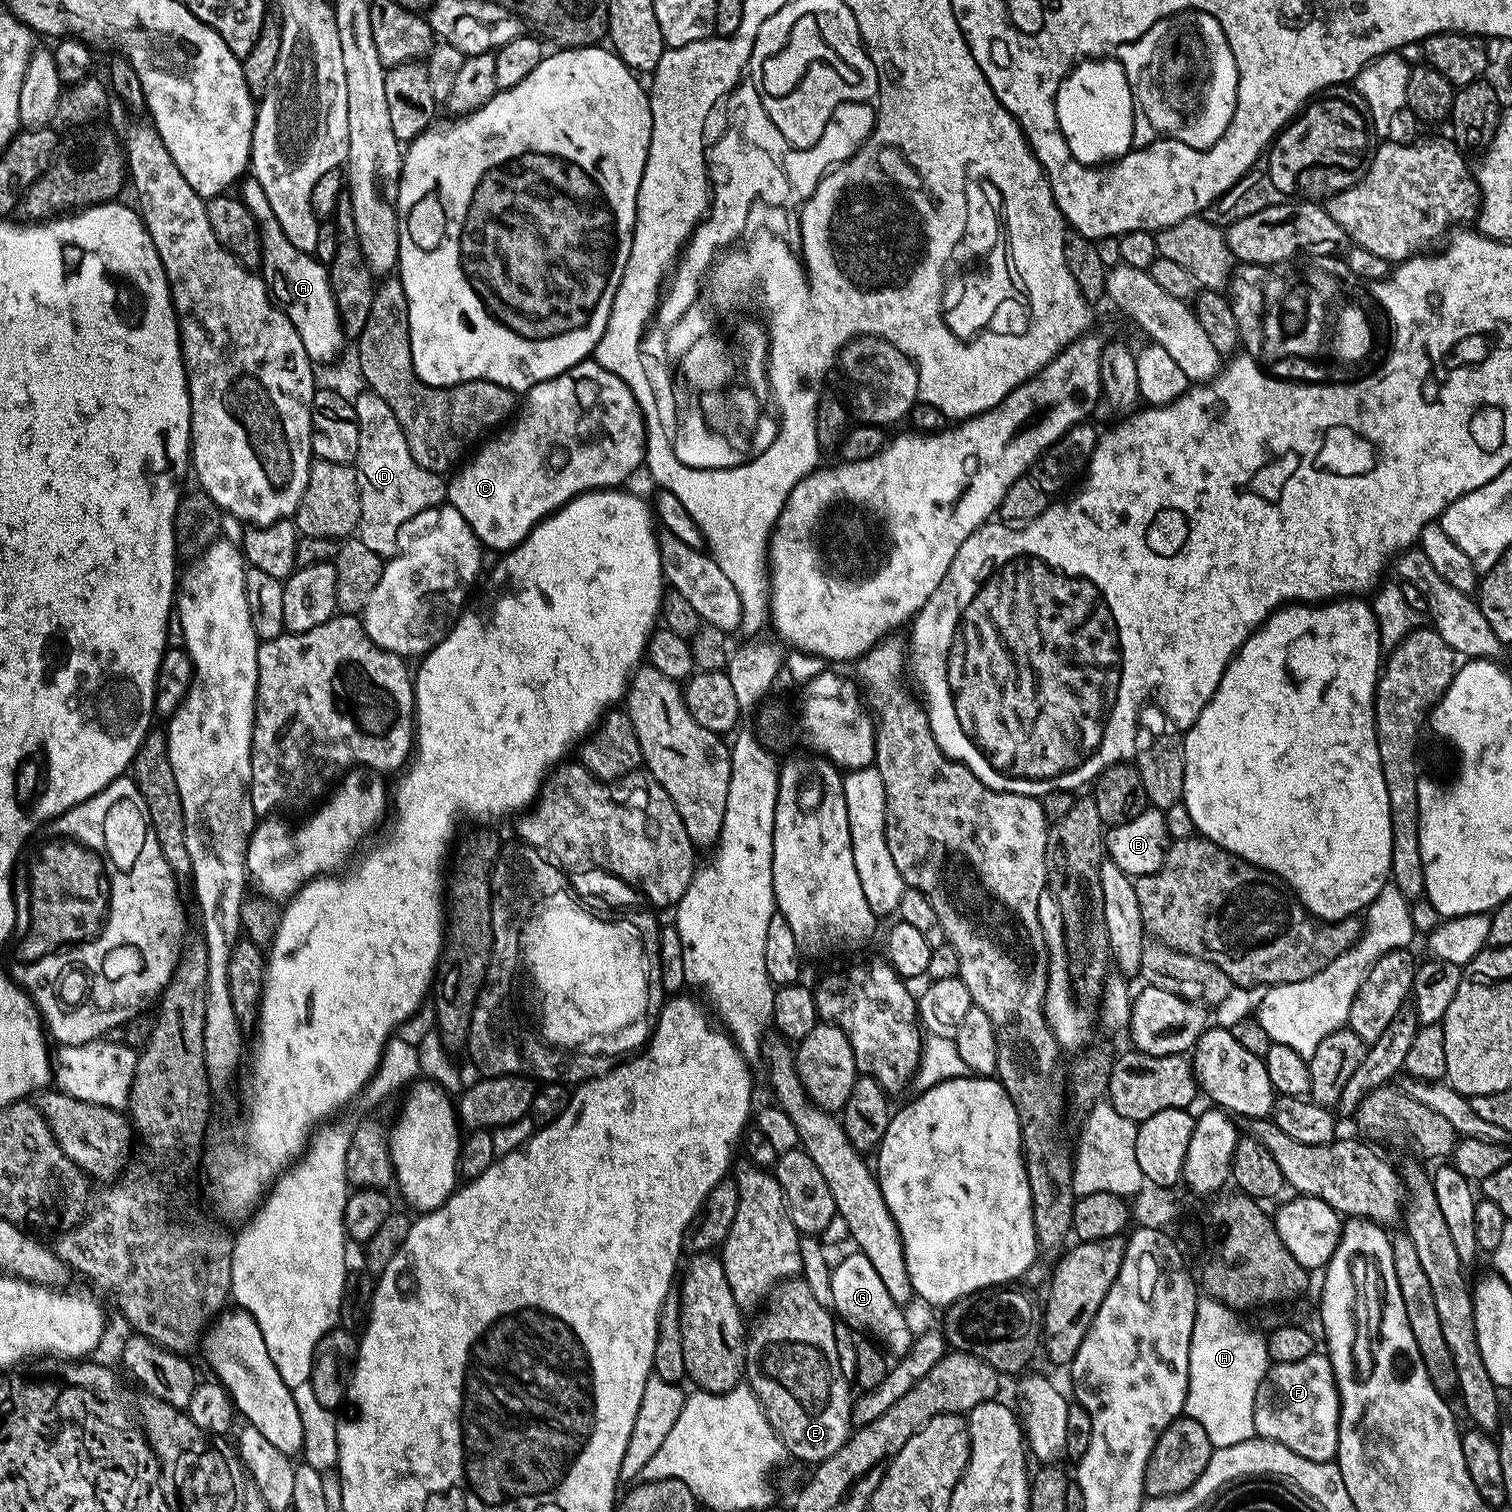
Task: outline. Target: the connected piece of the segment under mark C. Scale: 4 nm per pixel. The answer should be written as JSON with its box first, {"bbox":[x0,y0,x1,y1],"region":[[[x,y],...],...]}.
{"bbox":[446,358,644,554],"region":[[[595,358],[586,359],[581,364],[576,364],[570,370],[566,370],[549,380],[538,382],[534,387],[529,388],[522,400],[522,410],[517,411],[511,423],[501,427],[495,433],[495,436],[496,440],[485,439],[475,449],[475,452],[477,451],[476,457],[461,470],[460,480],[449,479],[447,481],[446,500],[447,503],[453,504],[456,507],[458,514],[462,514],[462,518],[466,518],[466,522],[472,527],[478,539],[480,539],[481,545],[485,549],[493,548],[496,554],[503,554],[509,552],[511,548],[518,547],[535,530],[541,520],[551,516],[563,504],[570,503],[573,498],[582,495],[583,492],[595,492],[597,488],[620,488],[623,485],[623,480],[630,479],[632,471],[644,464],[644,458],[640,455],[640,449],[642,449],[640,418],[637,416],[636,406],[632,402],[632,397],[628,394],[628,388],[624,388],[624,382],[621,379],[617,379],[616,375],[610,375],[610,370],[598,366]]]}

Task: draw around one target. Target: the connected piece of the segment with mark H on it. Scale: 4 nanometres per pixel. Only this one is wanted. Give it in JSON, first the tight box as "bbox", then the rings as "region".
{"bbox":[1183,1298,1270,1448],"region":[[[1200,1298],[1196,1301],[1183,1415],[1202,1425],[1213,1448],[1234,1446],[1256,1436],[1254,1398],[1270,1367],[1267,1339],[1251,1332],[1236,1316],[1239,1315],[1221,1300]]]}

